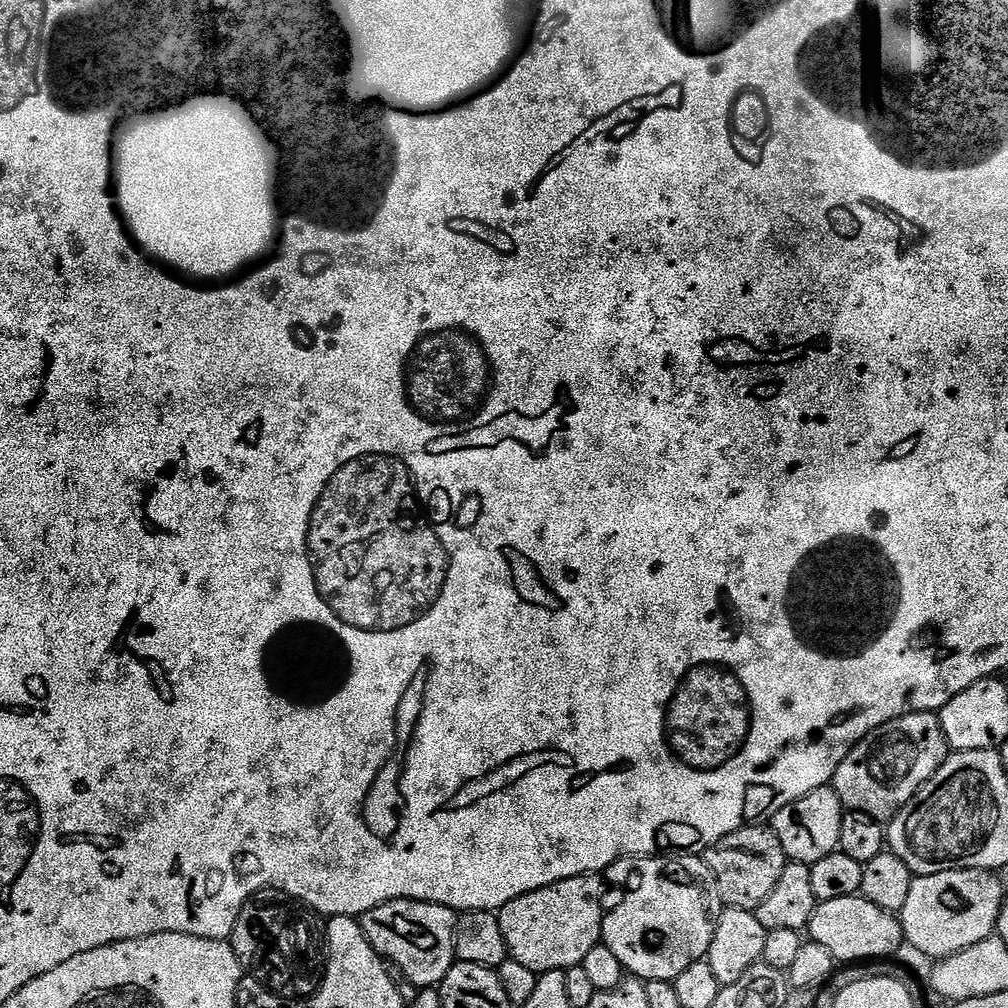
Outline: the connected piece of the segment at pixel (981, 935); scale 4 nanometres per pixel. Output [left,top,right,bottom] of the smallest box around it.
[898,868,1006,962]

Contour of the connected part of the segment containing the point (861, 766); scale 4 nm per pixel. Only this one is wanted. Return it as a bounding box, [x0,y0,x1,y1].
[834,711,949,822]

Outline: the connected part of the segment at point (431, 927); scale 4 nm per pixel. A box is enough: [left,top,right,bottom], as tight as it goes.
[359,900,456,989]

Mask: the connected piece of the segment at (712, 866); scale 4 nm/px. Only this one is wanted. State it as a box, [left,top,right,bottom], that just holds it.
[702,826,789,910]

